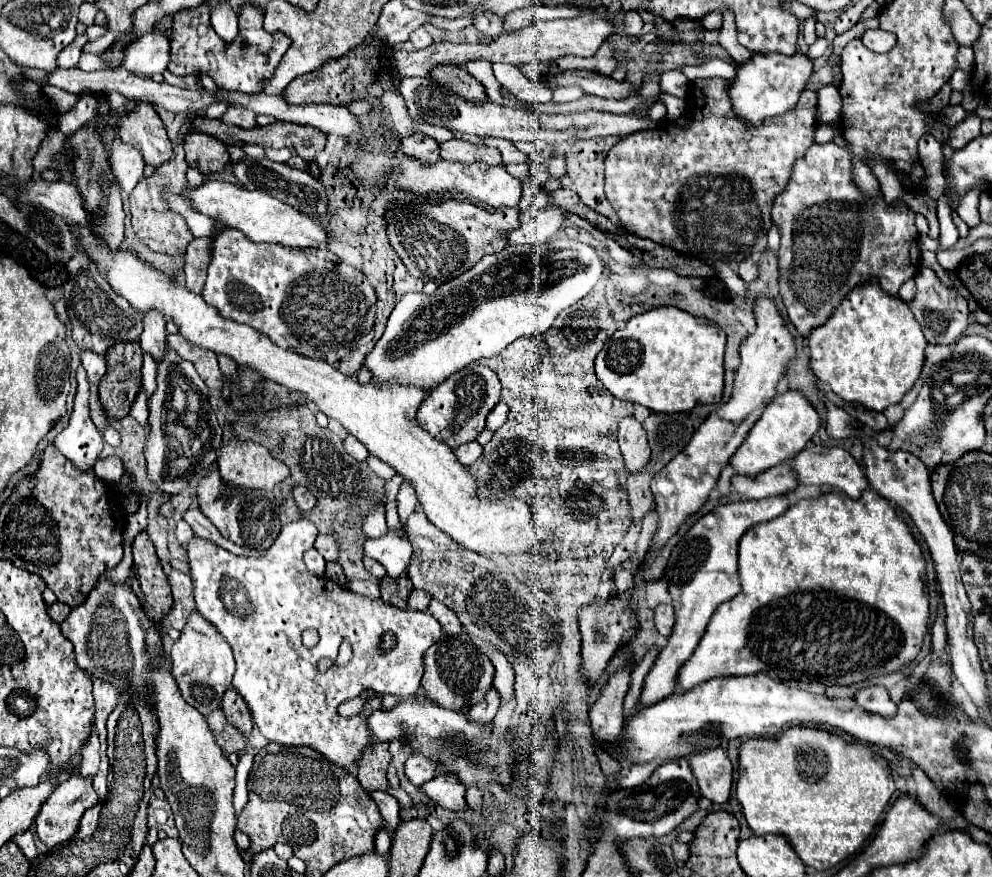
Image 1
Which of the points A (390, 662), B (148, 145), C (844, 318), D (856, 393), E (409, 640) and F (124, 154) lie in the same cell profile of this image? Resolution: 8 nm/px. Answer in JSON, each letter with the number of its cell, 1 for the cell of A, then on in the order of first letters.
{"A":1,"B":2,"C":3,"D":3,"E":1,"F":4}

